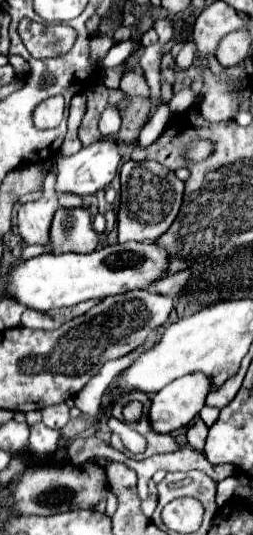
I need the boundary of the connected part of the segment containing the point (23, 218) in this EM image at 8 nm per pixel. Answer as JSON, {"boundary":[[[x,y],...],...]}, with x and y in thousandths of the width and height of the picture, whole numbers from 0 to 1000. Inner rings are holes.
{"boundary":[[[190,320],[174,335],[174,364],[158,376],[103,379],[71,394],[71,432],[111,458],[190,458],[198,454],[198,417],[229,391],[229,372],[206,364],[206,346],[221,327]]]}

